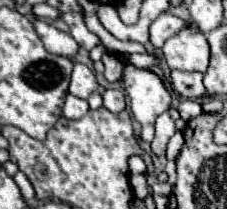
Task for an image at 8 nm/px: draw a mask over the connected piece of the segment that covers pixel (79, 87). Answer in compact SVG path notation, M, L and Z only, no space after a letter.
M75 63L73 67L73 75L71 75L71 85L69 85L69 93L81 99L87 99L97 87L97 79L95 73L83 65L83 63Z

